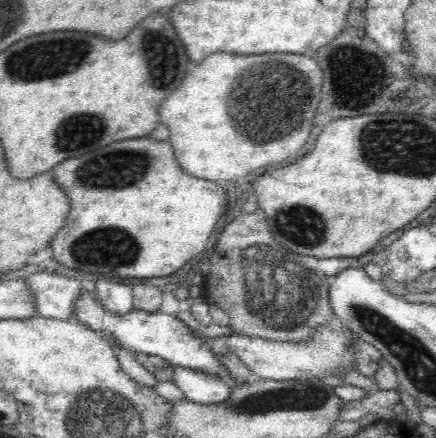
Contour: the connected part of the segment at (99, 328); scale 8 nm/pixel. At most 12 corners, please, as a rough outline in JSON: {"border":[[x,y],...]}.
{"border":[[83,290],[74,320],[119,348],[215,373],[226,366],[176,314],[106,312]]}

